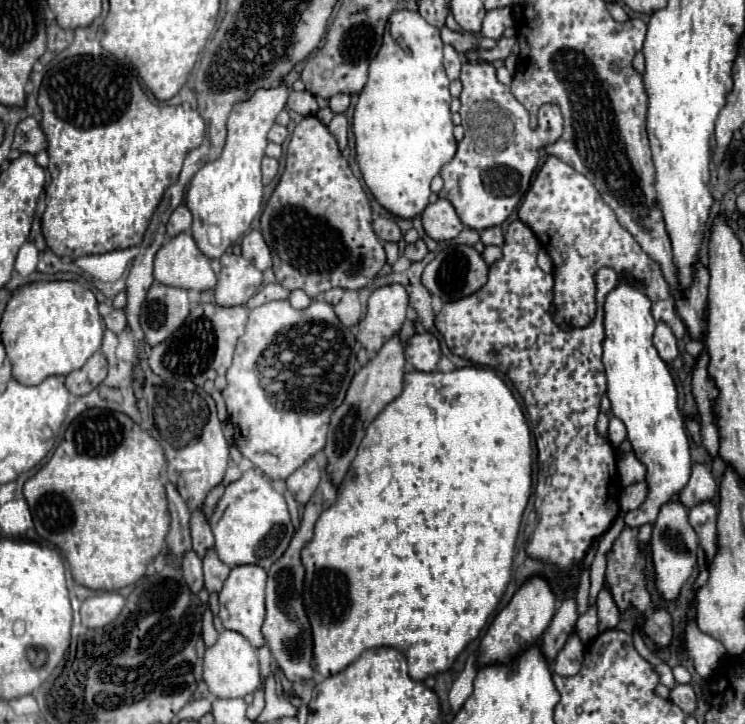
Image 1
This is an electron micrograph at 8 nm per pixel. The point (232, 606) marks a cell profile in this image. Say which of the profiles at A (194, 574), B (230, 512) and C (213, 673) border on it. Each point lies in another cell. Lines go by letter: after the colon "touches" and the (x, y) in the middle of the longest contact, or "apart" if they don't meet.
A: apart
B: touches (250, 563)
C: touches (242, 635)

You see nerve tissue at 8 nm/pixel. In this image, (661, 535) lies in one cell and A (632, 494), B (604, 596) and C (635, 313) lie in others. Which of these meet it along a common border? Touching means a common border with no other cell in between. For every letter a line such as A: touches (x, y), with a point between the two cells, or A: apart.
A: apart
B: apart
C: touches (659, 510)

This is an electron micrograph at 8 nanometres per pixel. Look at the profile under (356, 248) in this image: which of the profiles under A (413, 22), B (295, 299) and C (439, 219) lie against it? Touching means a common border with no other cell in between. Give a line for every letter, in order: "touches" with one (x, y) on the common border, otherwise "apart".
A: touches (364, 186)
B: touches (304, 291)
C: apart

